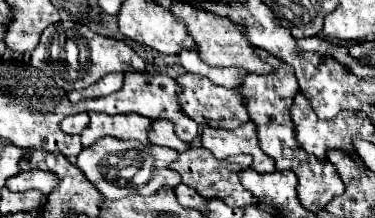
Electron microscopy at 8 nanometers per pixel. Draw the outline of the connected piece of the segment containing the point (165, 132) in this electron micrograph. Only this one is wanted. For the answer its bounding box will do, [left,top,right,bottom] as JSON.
[149,120,189,150]

